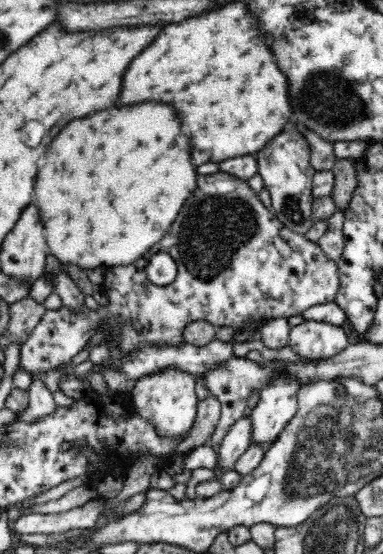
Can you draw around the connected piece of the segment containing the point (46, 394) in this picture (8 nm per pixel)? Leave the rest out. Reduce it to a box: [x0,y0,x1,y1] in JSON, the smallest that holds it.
[17,375,57,424]

